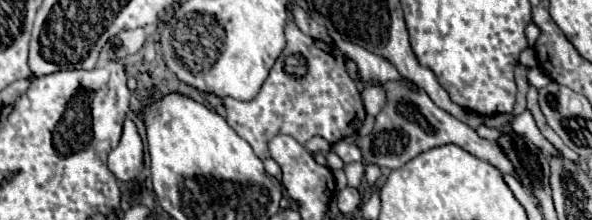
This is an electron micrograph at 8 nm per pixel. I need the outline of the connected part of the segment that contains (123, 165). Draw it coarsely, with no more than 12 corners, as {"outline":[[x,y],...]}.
{"outline":[[131,119],[107,165],[123,183],[143,169],[143,141]]}

